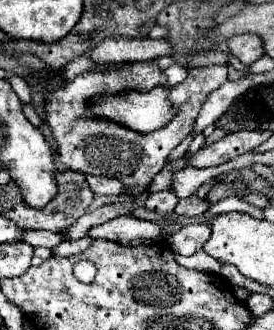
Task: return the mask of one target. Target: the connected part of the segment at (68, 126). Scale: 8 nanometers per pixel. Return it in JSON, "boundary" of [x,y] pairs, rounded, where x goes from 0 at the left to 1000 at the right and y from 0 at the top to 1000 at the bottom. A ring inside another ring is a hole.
{"boundary":[[[566,182],[529,188],[442,188],[427,200],[391,206],[347,206],[310,212],[288,230],[274,230],[245,261],[201,273],[164,297],[157,345],[164,370],[201,418],[208,436],[208,473],[274,521],[296,527],[361,527],[361,497],[398,497],[398,521],[412,539],[464,564],[493,564],[493,582],[522,582],[544,570],[566,527],[609,497],[617,461],[653,442],[653,430],[704,394],[712,358],[748,309],[748,297],[792,273],[828,242],[828,200],[748,200],[748,206],[697,206],[682,218],[682,236],[646,255],[617,261],[617,309],[631,327],[631,358],[617,376],[602,376],[580,394],[507,406],[464,382],[434,382],[391,358],[318,358],[318,321],[332,315],[332,297],[354,285],[449,285],[471,273],[536,273],[609,255],[609,230],[573,200]]]}

